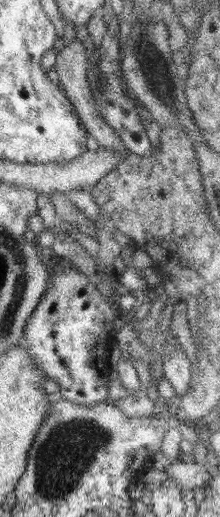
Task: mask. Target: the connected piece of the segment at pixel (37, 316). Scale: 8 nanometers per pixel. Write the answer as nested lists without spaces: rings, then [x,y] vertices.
[[[61,257],[50,273],[51,287],[45,290],[32,316],[26,321],[23,342],[42,371],[44,379],[57,381],[63,398],[89,407],[110,401],[109,354],[115,339],[115,305],[75,266]]]

